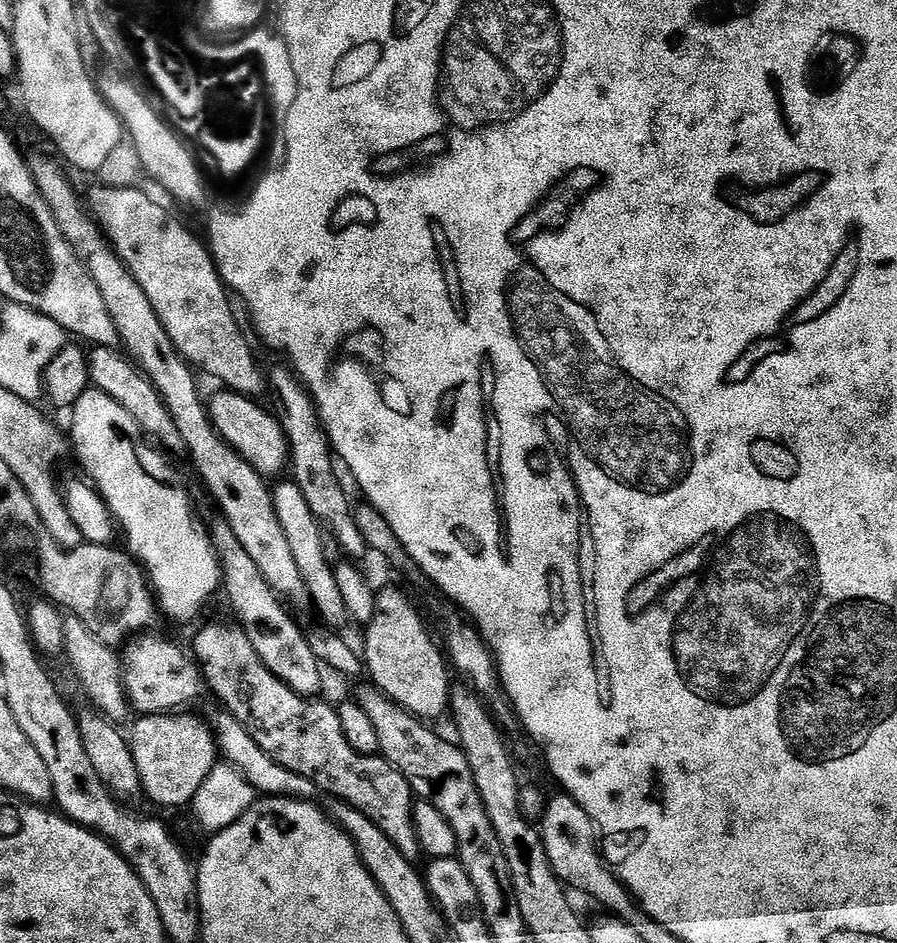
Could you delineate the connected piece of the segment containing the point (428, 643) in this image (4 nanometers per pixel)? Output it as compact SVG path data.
M379 589L376 613L366 626L366 632L368 641L364 644L364 650L362 649L362 659L371 683L393 702L424 722L433 722L443 712L445 715L449 711L449 661L441 645L432 641L432 636L428 633L423 618L416 613L415 606L398 589Z

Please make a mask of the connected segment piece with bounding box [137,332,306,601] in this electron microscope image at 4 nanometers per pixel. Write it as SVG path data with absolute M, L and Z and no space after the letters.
M167 332L162 333L160 340L154 340L154 364L142 362L144 360L146 358L144 358L144 344L142 344L142 359L137 363L163 397L169 414L177 424L187 454L192 455L192 460L196 463L205 486L224 511L223 519L253 558L269 586L281 597L293 596L294 599L303 601L306 593L302 576L298 572L298 565L294 562L286 534L279 522L275 510L276 500L264 485L267 484L265 477L241 460L217 435L215 428L212 427L209 413L206 411L205 401L204 404L200 401L200 392L196 389L195 378L192 377L193 369L178 355Z

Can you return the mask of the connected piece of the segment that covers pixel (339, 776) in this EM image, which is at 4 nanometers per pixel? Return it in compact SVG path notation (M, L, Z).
M340 718L336 724L332 724L332 736L328 736L328 740L332 740L332 744L316 744L316 740L308 740L308 736L312 736L312 732L308 732L308 728L312 728L312 724L308 724L308 720L300 720L300 732L296 732L296 769L293 773L303 777L315 789L318 787L332 796L345 799L342 802L374 821L382 832L394 842L404 857L411 859L415 856L414 854L420 854L422 847L412 818L416 804L412 788L403 774L389 764L385 758L379 755L362 756L354 747L350 746L345 732L342 730Z

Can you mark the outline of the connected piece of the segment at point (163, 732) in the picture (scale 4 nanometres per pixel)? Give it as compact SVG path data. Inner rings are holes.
M186 713L141 715L128 732L141 785L147 796L164 806L187 807L220 760L217 739L207 724Z

